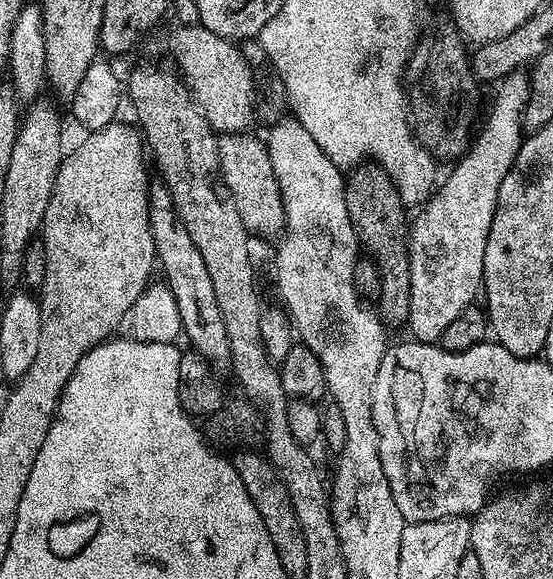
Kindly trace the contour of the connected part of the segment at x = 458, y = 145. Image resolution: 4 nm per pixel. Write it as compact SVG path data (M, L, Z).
M449 32L438 33L435 37L419 36L404 70L414 136L439 162L453 162L463 156L471 144L480 88L480 82L470 68L467 42L457 32Z

